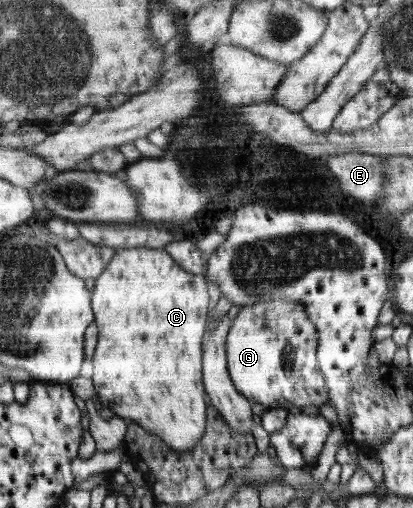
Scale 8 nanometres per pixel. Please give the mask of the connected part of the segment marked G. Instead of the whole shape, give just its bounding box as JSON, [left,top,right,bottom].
[227,299,328,410]

